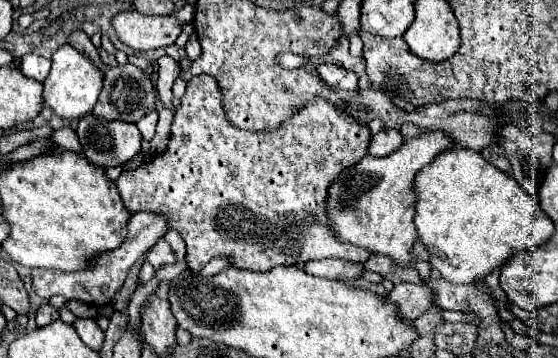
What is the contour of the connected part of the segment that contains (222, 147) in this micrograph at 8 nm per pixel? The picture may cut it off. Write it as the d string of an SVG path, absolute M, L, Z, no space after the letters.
M199 74L187 82L187 92L173 118L165 152L135 170L123 170L115 184L131 214L153 210L169 218L171 228L177 230L187 244L187 266L193 272L199 272L215 256L227 258L231 266L239 270L253 272L269 272L275 266L301 266L309 260L323 258L365 262L371 252L341 242L329 226L327 190L343 170L367 156L369 140L371 132L367 124L325 104L325 100L309 102L277 130L249 132L231 128L223 116L221 90L217 88L215 78Z

